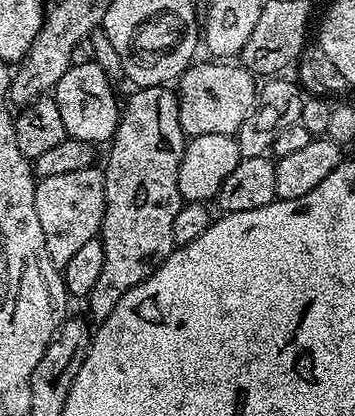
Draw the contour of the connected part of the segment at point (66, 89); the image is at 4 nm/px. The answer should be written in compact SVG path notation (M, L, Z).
M95 62L72 64L53 87L51 99L59 106L63 118L66 137L82 140L94 146L108 145L117 133L117 123L121 120L119 100L113 93L114 81Z

